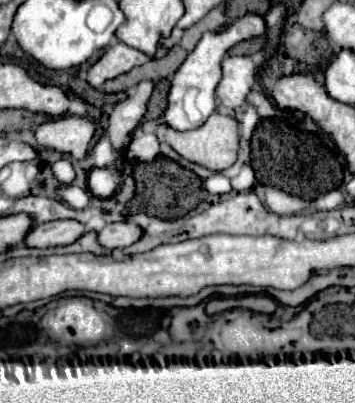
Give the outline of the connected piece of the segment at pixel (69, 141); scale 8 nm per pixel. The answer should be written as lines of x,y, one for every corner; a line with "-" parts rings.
63,115
37,127
35,139
41,147
51,147
73,159
85,159
95,133
95,123
85,117

